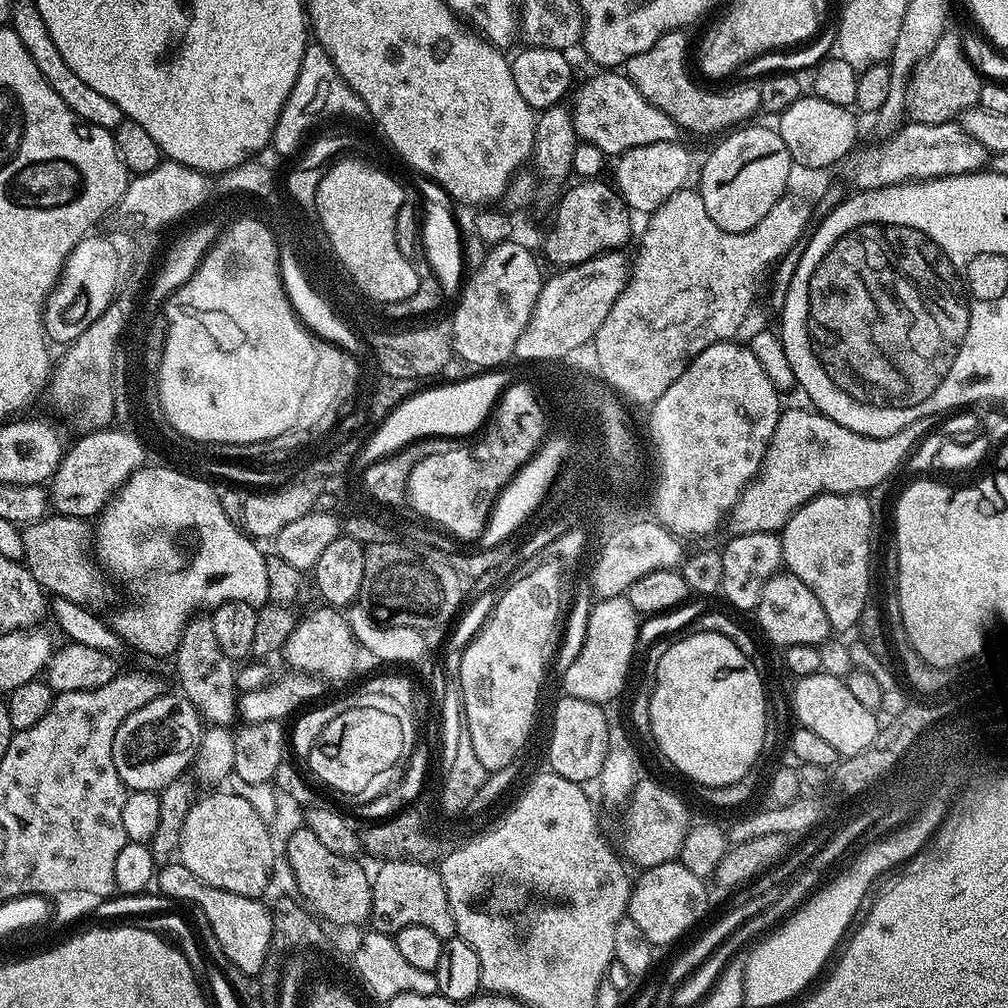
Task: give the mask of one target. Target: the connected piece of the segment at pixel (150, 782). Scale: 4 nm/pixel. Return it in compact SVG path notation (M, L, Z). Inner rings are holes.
M165 694L154 698L142 706L142 710L134 710L134 714L130 714L130 718L118 726L112 753L114 766L125 789L159 793L189 771L202 733L202 717L183 695L175 695Z

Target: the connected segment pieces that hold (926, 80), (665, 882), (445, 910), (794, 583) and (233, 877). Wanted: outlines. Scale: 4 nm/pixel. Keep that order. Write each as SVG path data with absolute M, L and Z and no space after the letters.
M945 34L934 50L913 70L906 92L906 116L914 124L946 124L963 117L980 102L982 77L964 53L964 45Z
M678 862L665 863L643 869L639 875L641 876L635 877L632 886L632 897L628 900L627 915L638 924L639 930L645 933L652 946L674 943L683 932L690 931L703 918L704 911L708 908L708 892L704 889L705 881L699 876L690 874L686 866Z
M385 860L379 865L372 882L372 915L370 924L375 931L392 936L406 926L426 926L434 930L440 940L446 941L456 936L454 914L450 910L450 900L446 898L446 886L439 871L431 864L414 861Z
M781 570L762 586L762 594L758 598L754 609L754 617L760 623L760 628L779 646L798 646L799 644L814 644L819 646L825 640L829 639L833 631L830 622L826 618L826 610L822 610L822 602L792 572Z
M230 790L197 799L186 814L178 844L179 861L206 885L261 899L270 882L276 854L267 821L248 800Z

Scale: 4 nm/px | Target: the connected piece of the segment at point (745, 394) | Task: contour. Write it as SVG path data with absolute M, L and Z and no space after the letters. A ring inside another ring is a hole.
M721 342L714 346L706 346L706 350L702 350L702 354L695 356L686 366L686 370L682 370L682 374L668 387L666 394L662 394L662 398L658 398L650 406L649 412L652 413L648 416L648 436L652 439L653 446L656 447L656 460L660 463L660 481L656 484L656 514L654 516L669 532L675 533L680 538L704 536L719 524L720 519L721 522L725 519L725 516L734 507L736 500L739 499L743 489L757 477L771 435L774 434L775 424L782 411L781 393L777 392L775 386L771 384L770 378L767 377L761 363L752 353L751 347L744 345L743 348L742 345L736 343Z

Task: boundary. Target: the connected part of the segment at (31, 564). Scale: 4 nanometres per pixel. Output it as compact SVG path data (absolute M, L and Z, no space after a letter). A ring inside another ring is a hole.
M49 514L38 522L21 529L23 563L30 570L31 577L49 595L66 597L72 602L88 606L100 592L98 574L86 554L86 538L90 532L83 519L74 516Z

